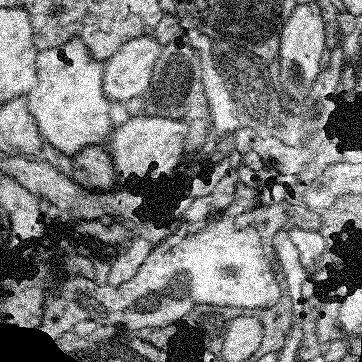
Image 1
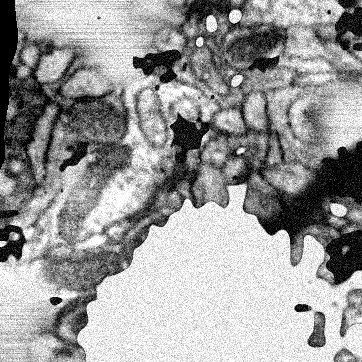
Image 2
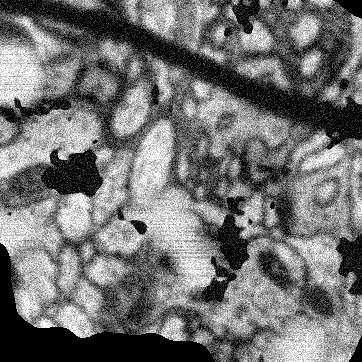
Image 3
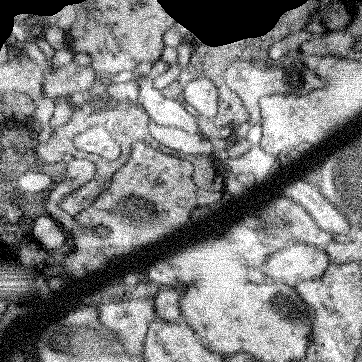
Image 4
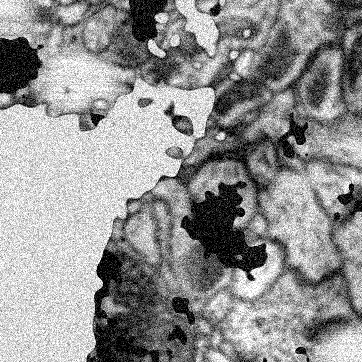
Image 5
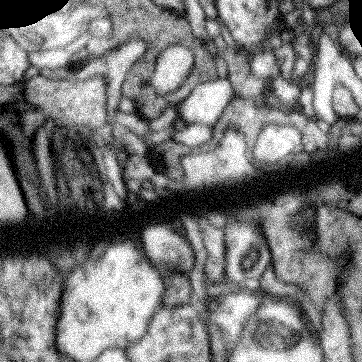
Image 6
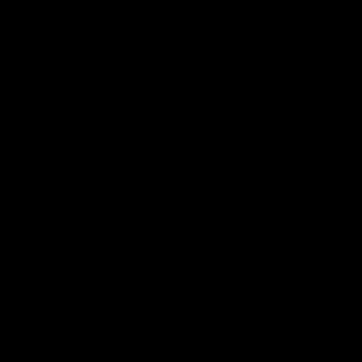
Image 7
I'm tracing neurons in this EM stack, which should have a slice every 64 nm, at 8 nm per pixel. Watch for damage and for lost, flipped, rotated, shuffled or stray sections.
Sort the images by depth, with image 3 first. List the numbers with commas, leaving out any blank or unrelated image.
3, 4, 6, 1, 5, 2

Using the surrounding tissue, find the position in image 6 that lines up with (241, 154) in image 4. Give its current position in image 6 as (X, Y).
(127, 134)

